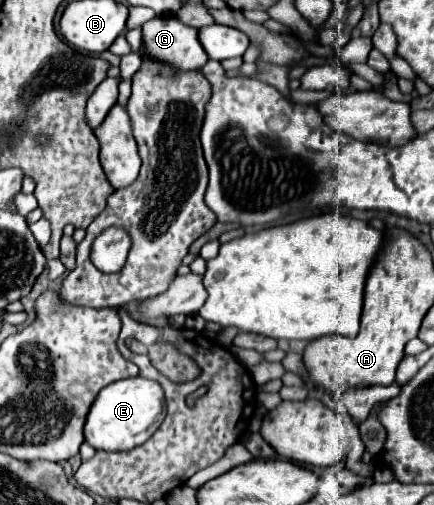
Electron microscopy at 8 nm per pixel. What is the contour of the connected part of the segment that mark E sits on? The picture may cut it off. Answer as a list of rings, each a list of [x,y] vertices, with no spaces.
[[[130,377],[104,387],[84,423],[84,441],[96,451],[130,451],[152,437],[164,419],[164,393],[156,381]]]

